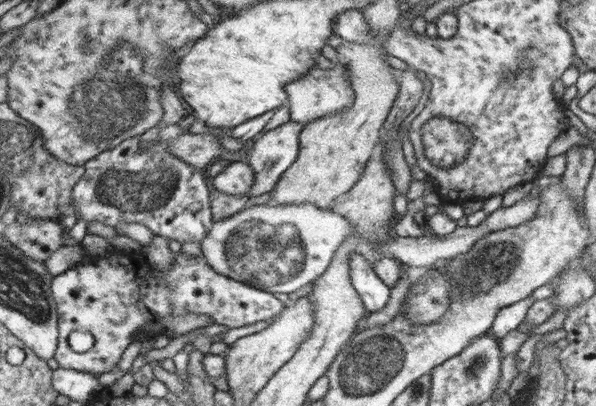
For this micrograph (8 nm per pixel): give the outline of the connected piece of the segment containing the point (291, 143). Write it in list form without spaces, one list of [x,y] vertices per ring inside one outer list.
[[[288,121],[274,129],[260,134],[255,138],[253,148],[249,151],[248,163],[255,171],[255,184],[251,186],[251,190],[247,192],[245,197],[259,196],[272,192],[281,178],[281,175],[287,170],[298,155],[299,135],[304,125],[295,121]]]

